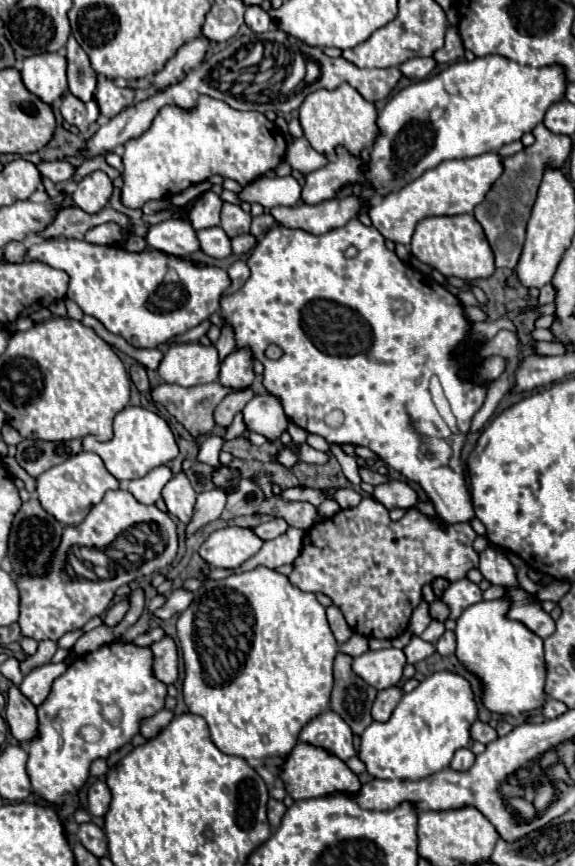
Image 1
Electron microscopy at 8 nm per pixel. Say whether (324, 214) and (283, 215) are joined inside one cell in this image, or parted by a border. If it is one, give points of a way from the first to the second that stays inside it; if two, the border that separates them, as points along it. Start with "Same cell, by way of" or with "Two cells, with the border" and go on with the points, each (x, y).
Same cell, by way of (304, 211)

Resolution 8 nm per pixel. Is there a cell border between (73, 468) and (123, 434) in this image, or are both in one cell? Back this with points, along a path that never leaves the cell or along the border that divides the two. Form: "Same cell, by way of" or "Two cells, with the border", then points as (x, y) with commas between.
Two cells, with the border (83, 450), (96, 453), (96, 455), (99, 455), (102, 458), (102, 461), (104, 461), (106, 469), (108, 469), (108, 471), (121, 484)

